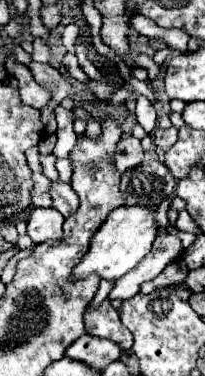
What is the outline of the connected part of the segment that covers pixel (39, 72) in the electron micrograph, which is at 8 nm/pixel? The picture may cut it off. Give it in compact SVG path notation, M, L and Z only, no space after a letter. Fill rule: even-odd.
M40 62L28 64L34 80L40 82L40 86L51 92L51 103L57 106L64 98L74 93L73 86L67 82L66 77L56 68Z

